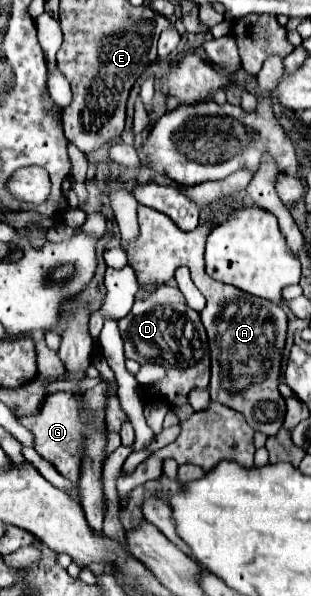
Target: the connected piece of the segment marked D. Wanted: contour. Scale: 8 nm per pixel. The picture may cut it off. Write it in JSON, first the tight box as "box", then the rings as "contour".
{"box":[118,284,210,406],"contour":[[[162,284],[154,294],[144,300],[136,300],[130,314],[118,320],[118,330],[124,340],[126,359],[140,364],[156,362],[166,368],[164,380],[160,384],[144,386],[144,398],[162,400],[168,406],[182,406],[188,402],[188,392],[194,388],[206,388],[210,382],[210,348],[206,340],[206,330],[200,322],[200,314],[194,312],[182,292],[176,286]]]}

